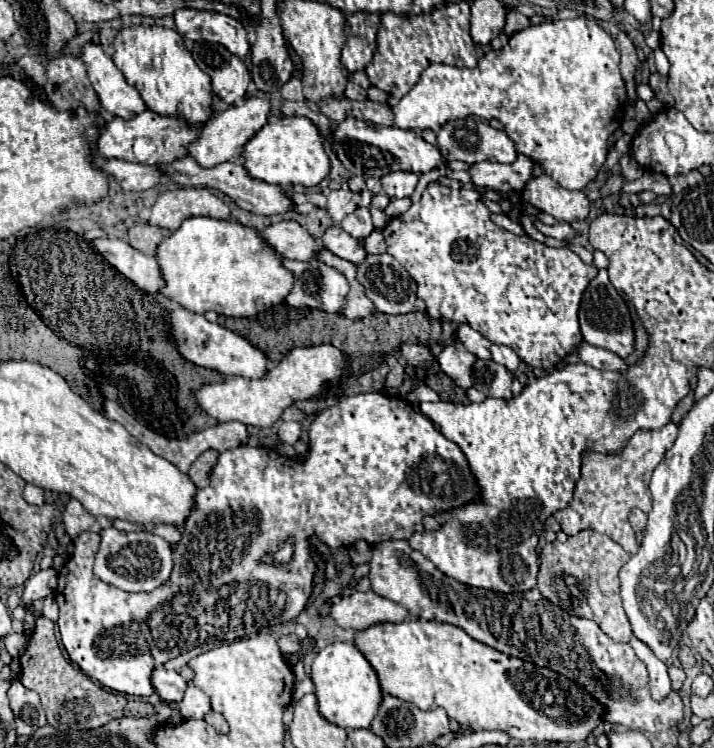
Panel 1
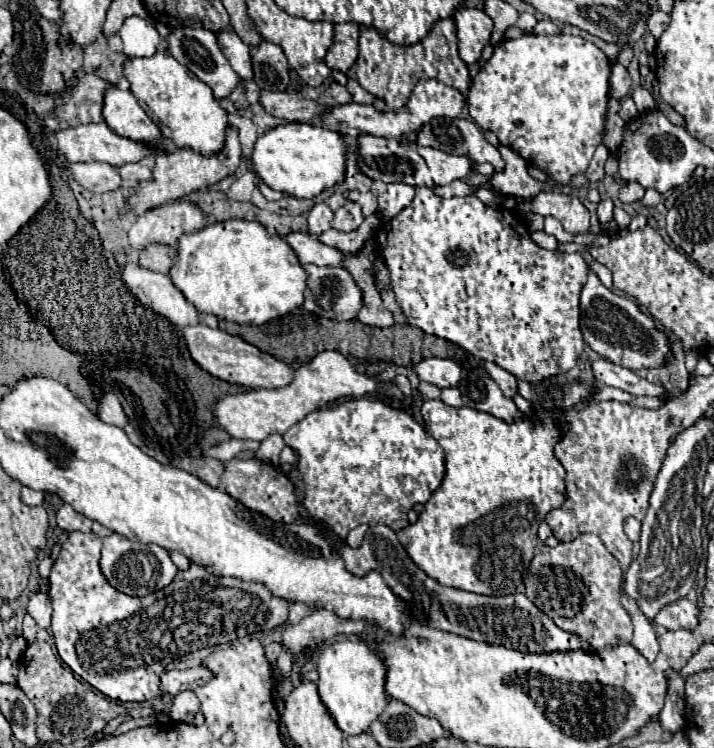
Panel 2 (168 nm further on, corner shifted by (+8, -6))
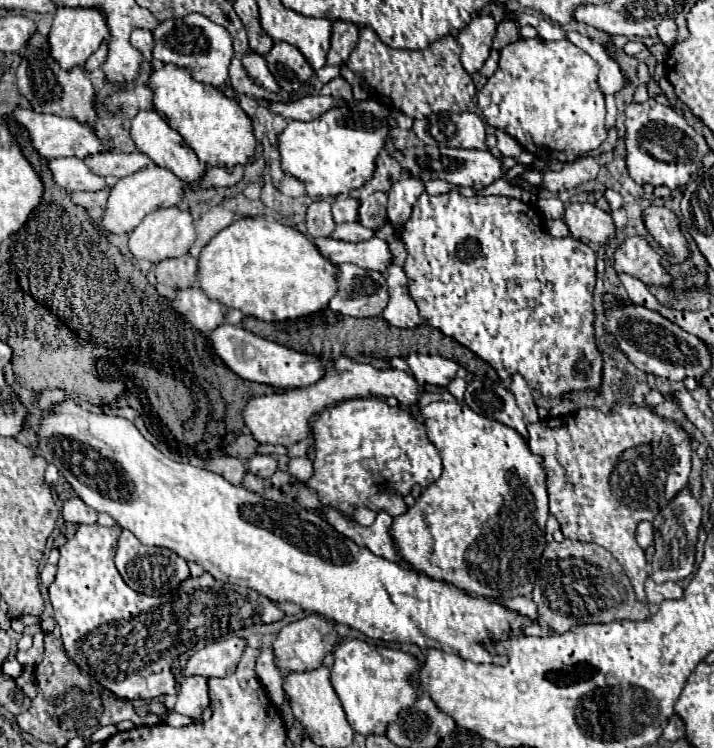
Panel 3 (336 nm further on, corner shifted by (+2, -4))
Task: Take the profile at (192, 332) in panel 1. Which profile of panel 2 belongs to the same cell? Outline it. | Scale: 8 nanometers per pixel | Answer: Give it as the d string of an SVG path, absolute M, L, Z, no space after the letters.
M206 324L186 326L184 340L188 344L188 350L190 350L194 362L220 380L240 384L246 388L282 388L282 386L290 384L290 380L292 380L292 374L294 374L292 366L270 356L268 352L258 350L256 346L248 344L240 336L232 336L224 330L218 330L218 328L212 330Z

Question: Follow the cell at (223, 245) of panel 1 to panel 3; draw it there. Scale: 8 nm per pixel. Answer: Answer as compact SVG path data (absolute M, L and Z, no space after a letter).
M256 216L256 218L236 220L228 228L220 230L202 248L198 256L196 284L210 300L216 300L226 308L236 308L246 316L254 316L266 322L294 320L300 316L314 314L328 306L332 294L336 292L336 266L316 250L314 242L308 236L276 220L266 220L262 216Z

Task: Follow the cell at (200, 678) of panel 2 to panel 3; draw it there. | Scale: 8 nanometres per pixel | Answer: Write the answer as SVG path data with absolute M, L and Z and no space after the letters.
M230 636L216 640L198 650L182 670L182 676L204 676L204 678L226 678L234 674L236 664L246 648L246 640Z

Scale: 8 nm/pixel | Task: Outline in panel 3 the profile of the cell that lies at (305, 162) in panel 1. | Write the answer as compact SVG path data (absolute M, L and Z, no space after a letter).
M376 100L332 108L312 122L292 120L278 138L282 170L304 182L306 194L312 200L336 198L372 178L374 160L388 138L388 130L394 126L392 110Z

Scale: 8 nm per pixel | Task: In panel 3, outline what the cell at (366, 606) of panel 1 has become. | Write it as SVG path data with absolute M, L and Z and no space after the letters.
M310 614L304 616L302 620L290 622L286 624L276 642L274 642L274 654L276 654L276 664L280 670L284 672L304 672L304 670L316 670L322 666L322 660L328 652L332 652L330 648L336 644L338 634L334 630L334 622L320 616L320 614Z

